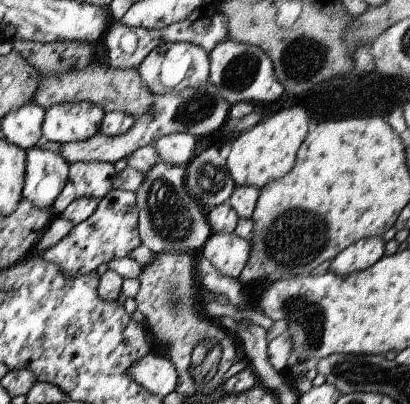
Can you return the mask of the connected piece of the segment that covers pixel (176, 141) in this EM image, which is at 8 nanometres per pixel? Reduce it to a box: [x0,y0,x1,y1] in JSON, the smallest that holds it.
[155,133,195,166]

